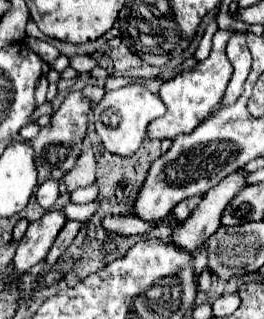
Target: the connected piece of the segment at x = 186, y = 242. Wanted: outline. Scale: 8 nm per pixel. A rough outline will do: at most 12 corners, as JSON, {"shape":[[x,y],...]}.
{"shape":[[243,170],[221,180],[171,240],[189,252],[221,226],[225,208],[245,186]]}

